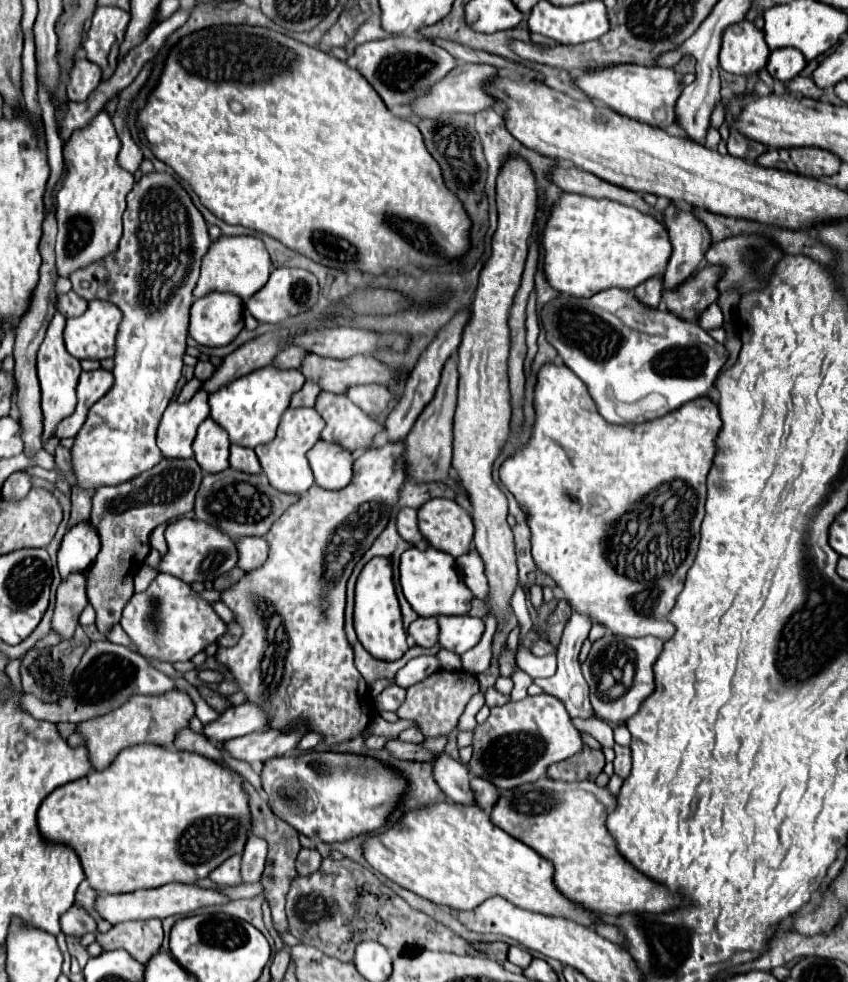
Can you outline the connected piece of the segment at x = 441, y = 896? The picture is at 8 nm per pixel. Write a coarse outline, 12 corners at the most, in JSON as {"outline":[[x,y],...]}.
{"outline":[[477,805],[411,809],[363,855],[387,879],[469,911],[597,919],[549,861]]}

